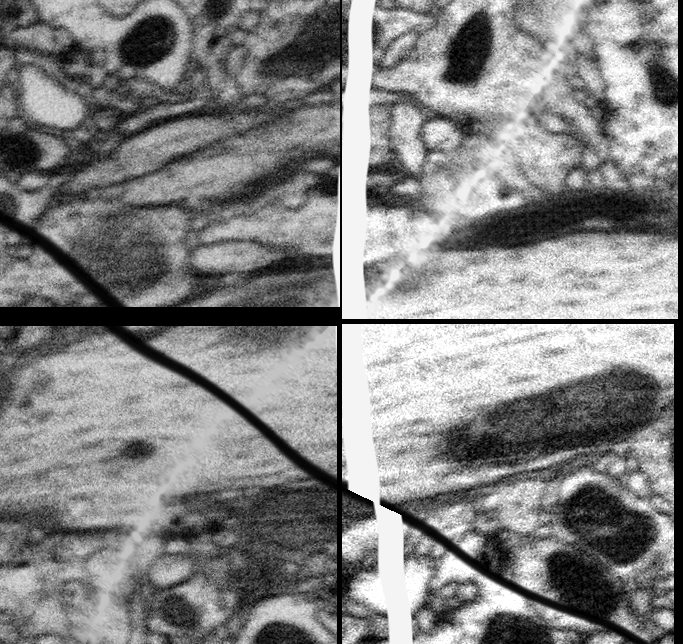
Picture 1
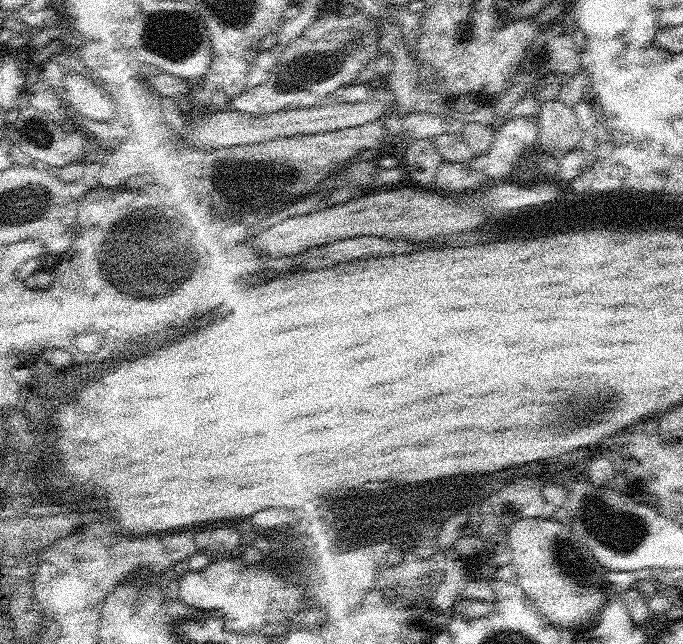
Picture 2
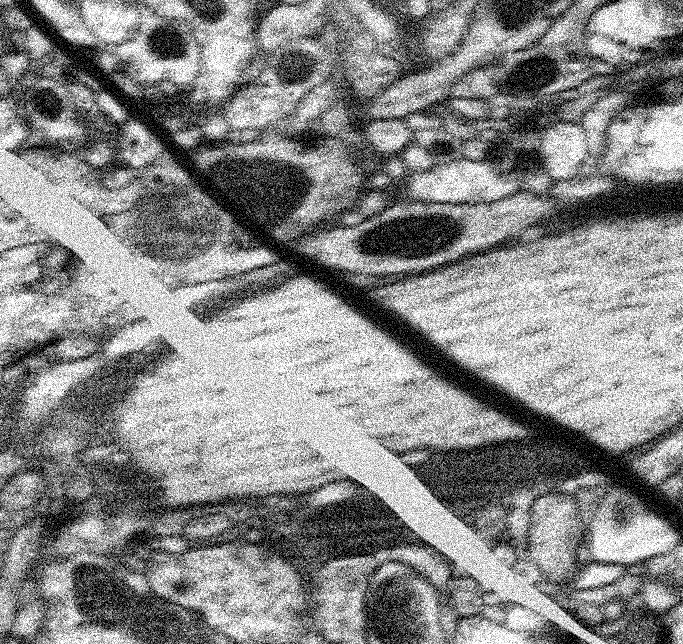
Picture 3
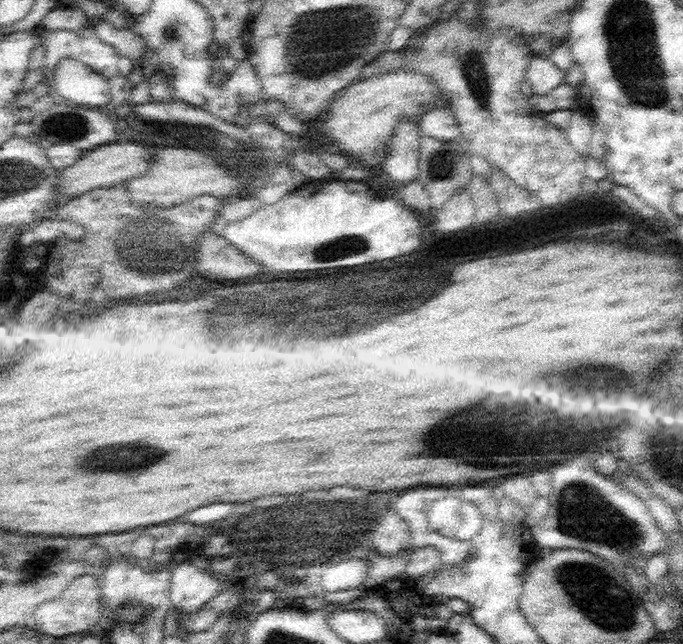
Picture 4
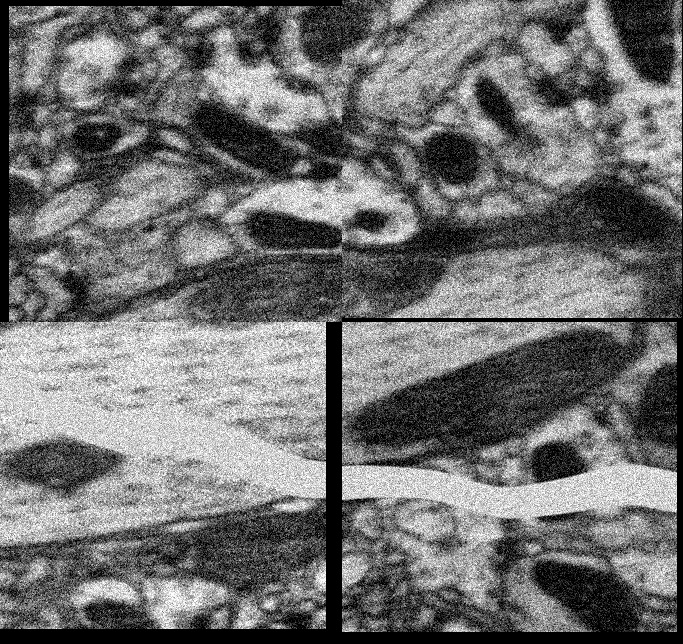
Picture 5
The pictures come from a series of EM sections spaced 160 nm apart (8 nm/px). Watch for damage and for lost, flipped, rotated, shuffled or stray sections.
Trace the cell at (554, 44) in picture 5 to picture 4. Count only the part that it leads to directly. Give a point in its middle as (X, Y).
(544, 75)

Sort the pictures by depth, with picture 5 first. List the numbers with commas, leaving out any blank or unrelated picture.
5, 4, 1, 2, 3

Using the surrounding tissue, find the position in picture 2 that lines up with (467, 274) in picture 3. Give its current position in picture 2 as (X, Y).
(467, 258)

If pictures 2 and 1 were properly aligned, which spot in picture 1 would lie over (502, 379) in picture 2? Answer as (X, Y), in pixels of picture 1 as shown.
(504, 389)

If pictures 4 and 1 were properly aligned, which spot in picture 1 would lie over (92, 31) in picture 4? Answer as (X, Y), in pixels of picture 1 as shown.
(64, 46)

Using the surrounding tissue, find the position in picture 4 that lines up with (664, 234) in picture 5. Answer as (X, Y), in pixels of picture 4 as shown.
(664, 255)

